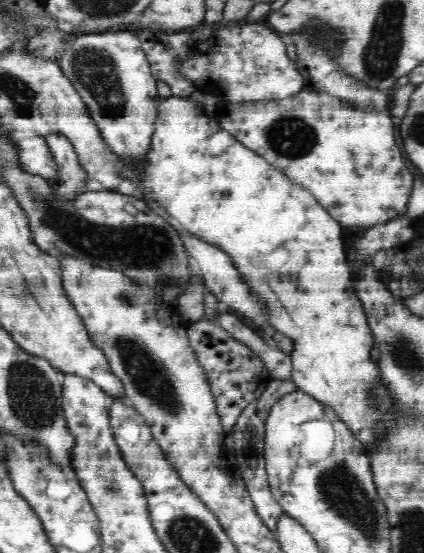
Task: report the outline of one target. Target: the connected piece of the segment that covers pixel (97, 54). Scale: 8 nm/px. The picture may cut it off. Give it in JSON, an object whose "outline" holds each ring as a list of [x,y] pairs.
{"outline":[[[127,29],[75,35],[74,42],[65,48],[56,63],[87,105],[89,115],[97,123],[109,148],[130,166],[141,166],[147,160],[152,136],[156,131],[158,106],[163,98],[159,96],[156,77],[151,75],[150,65],[138,37]]]}

